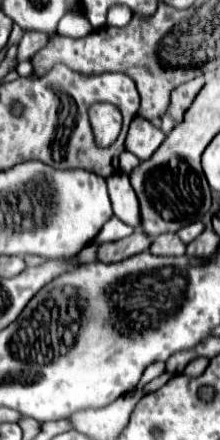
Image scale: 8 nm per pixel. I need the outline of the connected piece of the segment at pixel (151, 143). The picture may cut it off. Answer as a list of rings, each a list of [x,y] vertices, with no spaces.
[[[136,115],[130,123],[130,131],[126,137],[126,149],[130,153],[134,153],[140,161],[146,161],[154,155],[154,151],[162,145],[164,139],[166,139],[166,135],[156,125],[152,125],[144,117]]]

